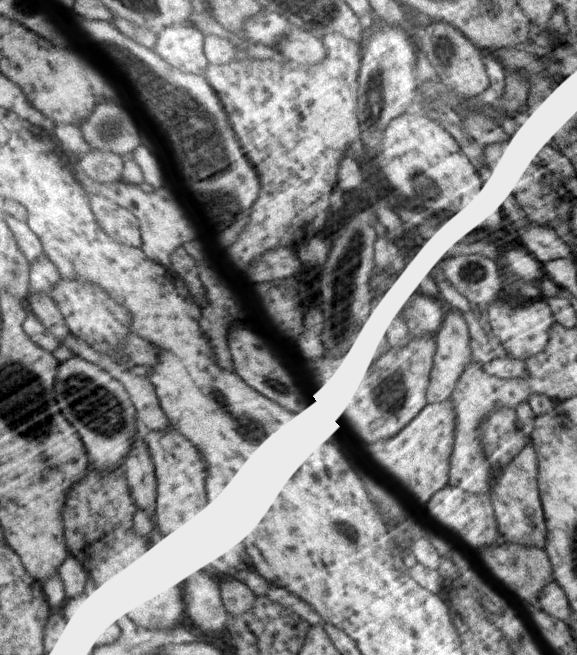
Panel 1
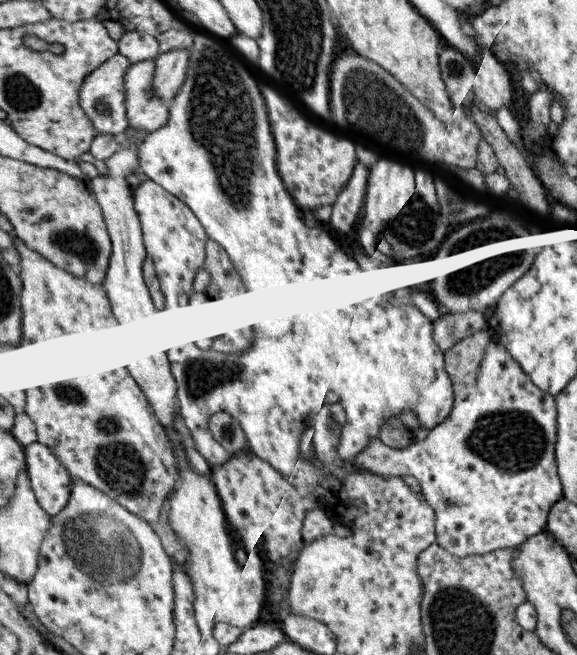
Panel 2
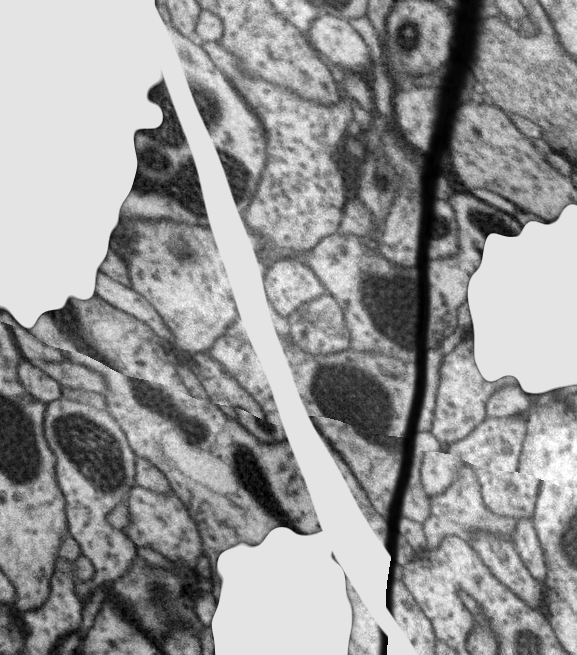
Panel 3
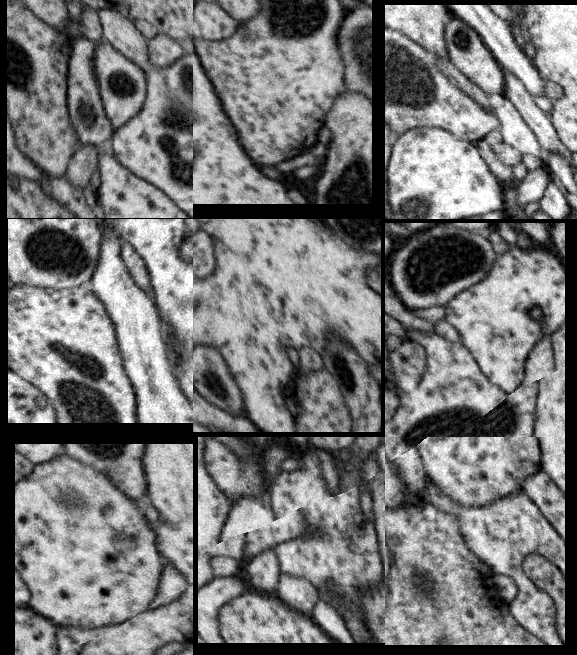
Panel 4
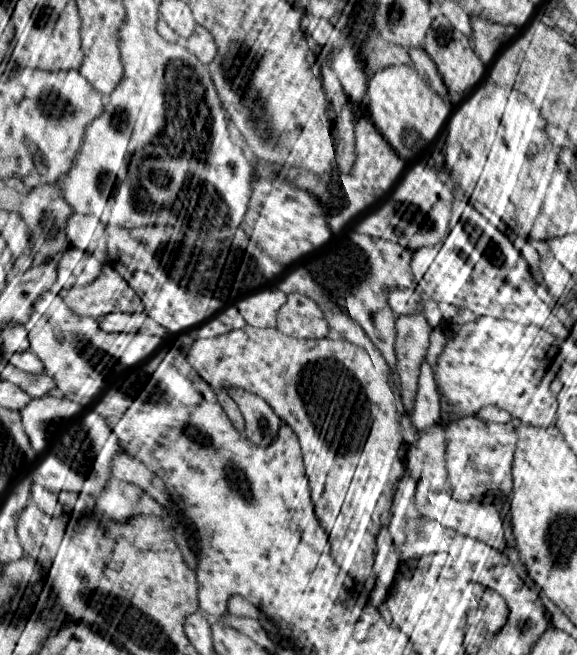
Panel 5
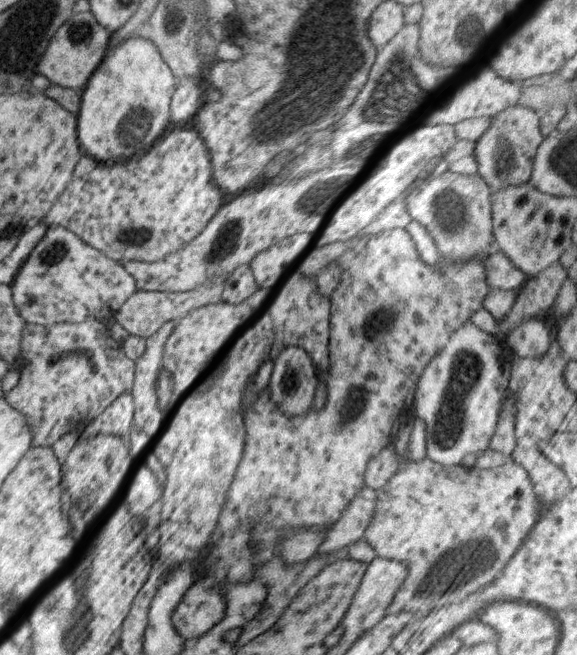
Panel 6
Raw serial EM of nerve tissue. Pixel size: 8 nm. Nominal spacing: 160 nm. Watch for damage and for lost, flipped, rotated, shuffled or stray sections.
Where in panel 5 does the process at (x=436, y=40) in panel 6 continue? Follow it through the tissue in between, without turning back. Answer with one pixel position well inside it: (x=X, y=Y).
(x=102, y=19)

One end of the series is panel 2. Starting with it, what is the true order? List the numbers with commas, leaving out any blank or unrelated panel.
2, 4, 1, 3, 5, 6

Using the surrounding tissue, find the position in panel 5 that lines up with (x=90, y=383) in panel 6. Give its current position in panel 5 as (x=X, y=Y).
(x=475, y=378)

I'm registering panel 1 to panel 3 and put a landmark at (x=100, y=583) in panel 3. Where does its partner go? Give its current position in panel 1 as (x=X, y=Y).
(x=104, y=550)

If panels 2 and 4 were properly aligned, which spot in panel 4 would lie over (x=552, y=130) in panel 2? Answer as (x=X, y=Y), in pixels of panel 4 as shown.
(x=550, y=113)

